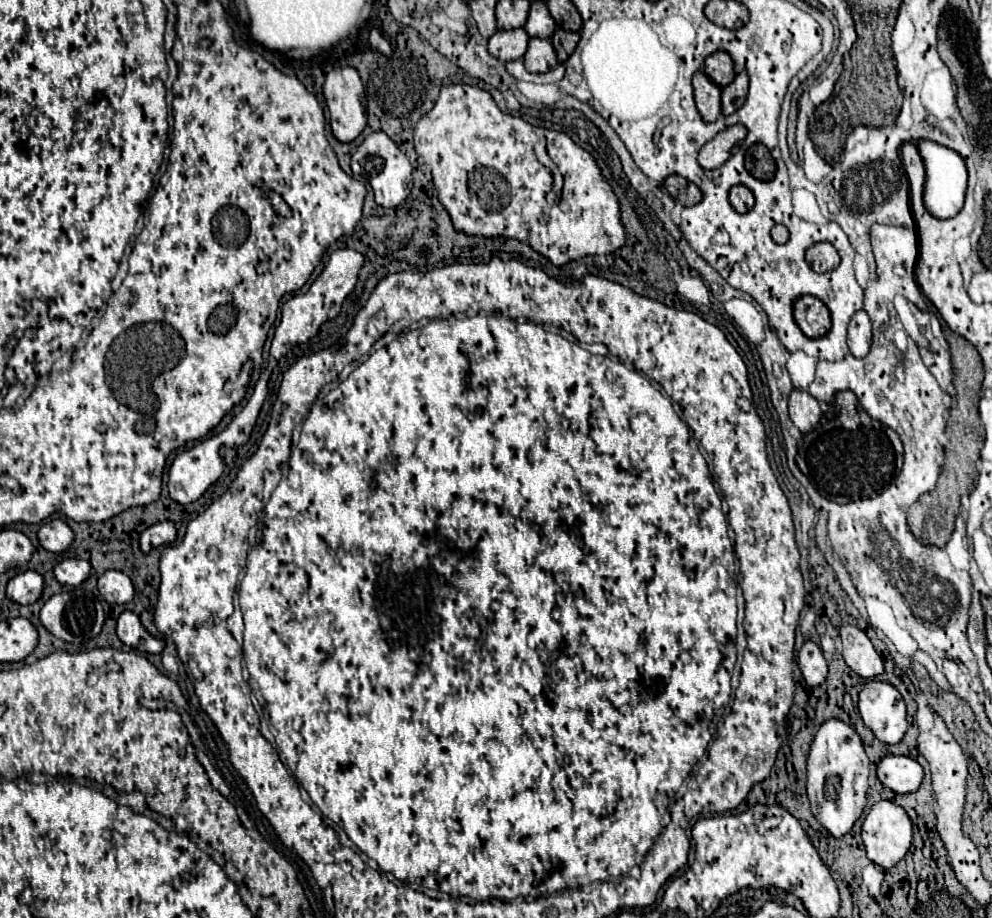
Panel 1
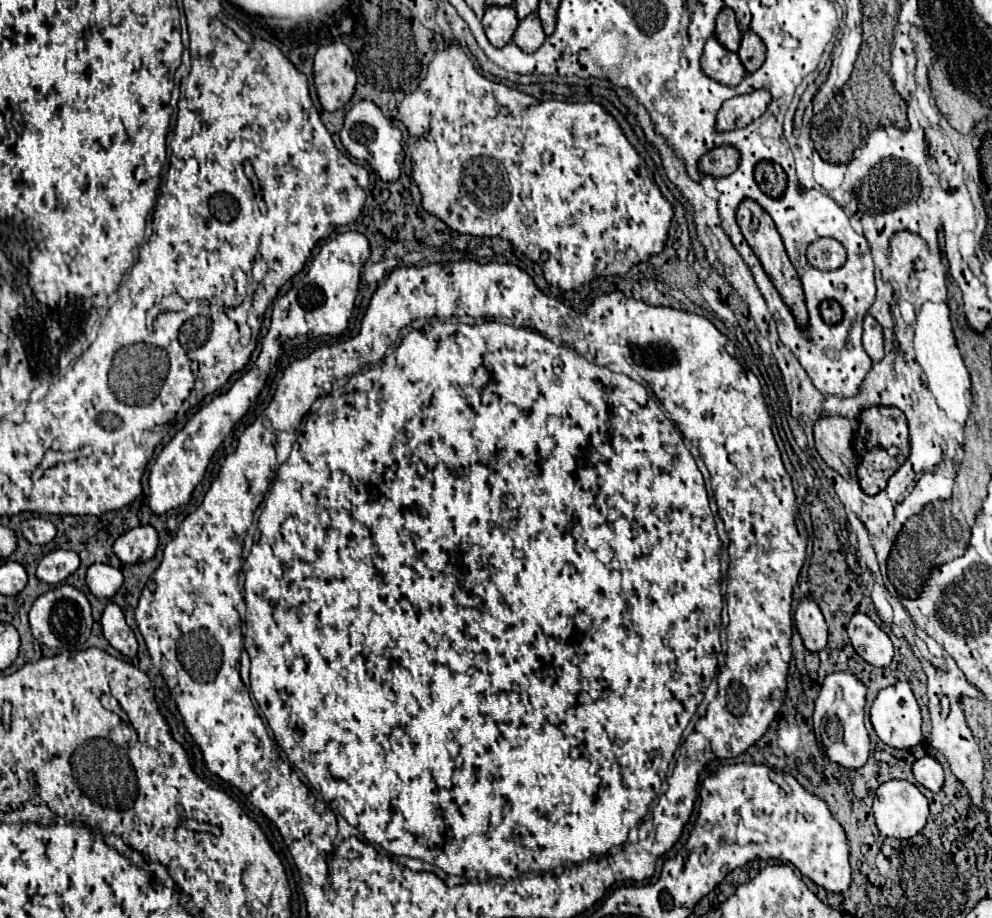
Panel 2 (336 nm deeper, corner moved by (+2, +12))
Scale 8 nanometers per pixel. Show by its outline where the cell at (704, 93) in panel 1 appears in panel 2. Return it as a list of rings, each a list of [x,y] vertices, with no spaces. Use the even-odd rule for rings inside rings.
[[[710,37],[704,45],[704,53],[702,53],[702,71],[728,85],[728,87],[736,87],[744,77],[746,77],[746,69],[740,61],[740,57],[732,51],[728,51],[716,37]]]

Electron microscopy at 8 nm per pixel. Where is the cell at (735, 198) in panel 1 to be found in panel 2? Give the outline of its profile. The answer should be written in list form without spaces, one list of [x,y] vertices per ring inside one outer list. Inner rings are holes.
[[[746,199],[740,203],[738,207],[738,225],[742,229],[744,239],[748,241],[748,245],[752,247],[752,251],[756,253],[756,257],[762,261],[764,271],[768,273],[768,277],[772,279],[774,287],[778,289],[780,297],[784,299],[786,307],[792,311],[798,327],[808,327],[808,311],[806,311],[806,303],[804,303],[804,291],[802,291],[802,283],[796,275],[796,269],[792,267],[786,251],[784,251],[784,243],[780,239],[780,233],[776,231],[776,225],[772,223],[772,217],[752,199]]]

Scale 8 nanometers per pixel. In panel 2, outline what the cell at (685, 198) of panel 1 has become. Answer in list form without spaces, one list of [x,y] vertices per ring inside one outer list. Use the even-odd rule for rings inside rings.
[[[724,145],[724,147],[716,147],[708,151],[700,159],[700,171],[704,175],[712,175],[718,179],[718,177],[726,177],[734,173],[738,163],[740,163],[740,151],[736,151],[736,147],[732,145]]]

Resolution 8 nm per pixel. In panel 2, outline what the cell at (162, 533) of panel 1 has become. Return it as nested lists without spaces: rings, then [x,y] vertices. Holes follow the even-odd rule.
[[[142,525],[136,529],[130,529],[128,533],[120,535],[114,541],[114,553],[122,563],[140,563],[154,557],[158,549],[158,535],[154,527]]]

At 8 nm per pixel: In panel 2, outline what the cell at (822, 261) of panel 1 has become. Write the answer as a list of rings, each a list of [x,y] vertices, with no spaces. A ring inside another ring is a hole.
[[[818,239],[808,245],[806,257],[810,265],[822,271],[834,271],[846,263],[846,249],[836,239]]]

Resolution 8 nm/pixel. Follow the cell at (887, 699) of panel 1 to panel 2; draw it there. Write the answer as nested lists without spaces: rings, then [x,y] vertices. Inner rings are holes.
[[[896,683],[878,693],[870,709],[878,737],[896,749],[916,747],[922,739],[920,707],[908,683]]]

